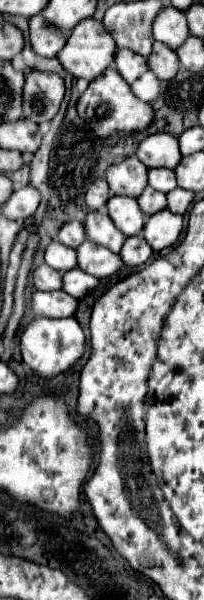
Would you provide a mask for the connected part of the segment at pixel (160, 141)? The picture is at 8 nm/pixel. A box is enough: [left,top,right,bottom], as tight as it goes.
[136,132,180,168]

